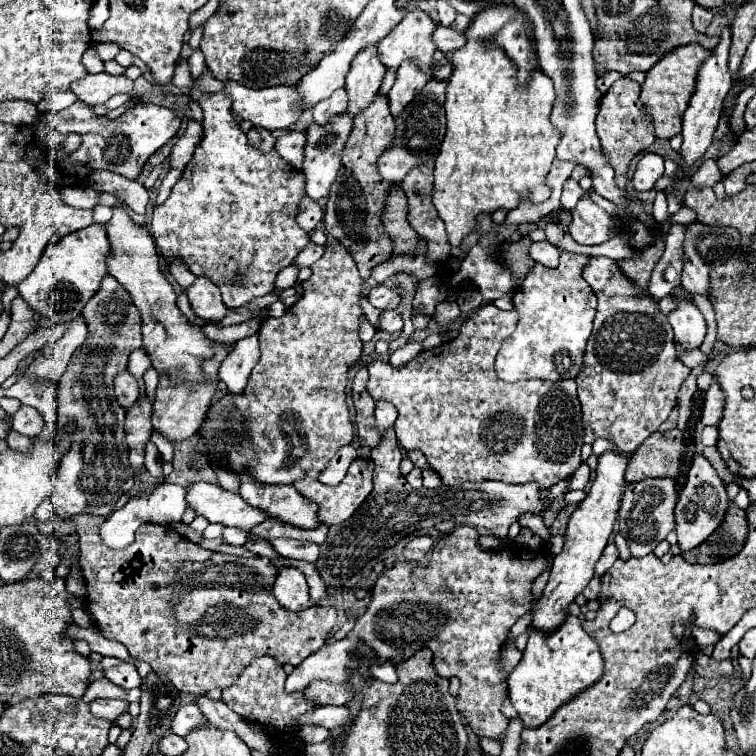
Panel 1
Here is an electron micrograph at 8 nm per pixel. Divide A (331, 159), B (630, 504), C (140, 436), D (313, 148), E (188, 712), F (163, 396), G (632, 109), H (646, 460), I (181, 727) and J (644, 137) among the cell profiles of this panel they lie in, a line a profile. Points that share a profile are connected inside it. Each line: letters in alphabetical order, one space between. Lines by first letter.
A D
B
C
E I
F
G J
H

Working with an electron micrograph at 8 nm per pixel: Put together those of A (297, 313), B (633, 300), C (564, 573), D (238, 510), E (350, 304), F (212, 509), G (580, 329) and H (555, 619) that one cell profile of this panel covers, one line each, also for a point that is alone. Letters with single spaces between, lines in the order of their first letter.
A E
B
C H
D F
G

